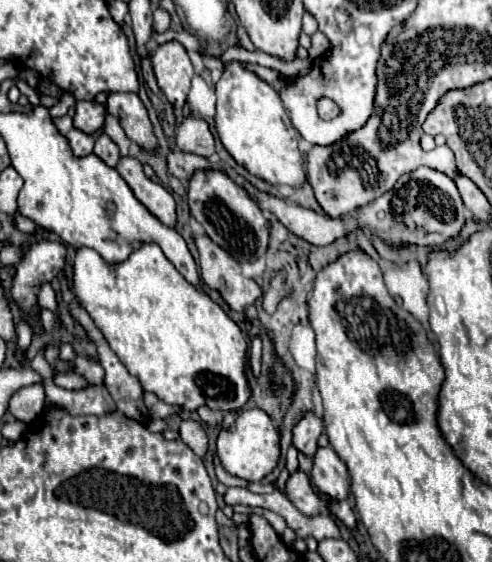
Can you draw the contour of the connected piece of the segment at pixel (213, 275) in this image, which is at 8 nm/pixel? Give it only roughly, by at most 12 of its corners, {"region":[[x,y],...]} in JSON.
{"region":[[194,236],[202,280],[240,312],[262,296],[240,264]]}

